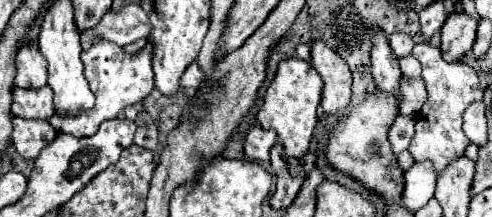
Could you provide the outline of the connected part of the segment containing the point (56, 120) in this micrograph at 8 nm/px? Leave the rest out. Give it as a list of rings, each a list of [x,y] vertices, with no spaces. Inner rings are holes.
[[[100,41],[94,47],[90,47],[88,51],[82,51],[82,63],[84,63],[84,75],[86,81],[96,97],[96,105],[92,109],[82,111],[82,115],[66,115],[66,119],[62,119],[62,115],[54,115],[50,117],[50,125],[66,135],[74,135],[74,137],[90,137],[98,131],[102,121],[108,119],[116,119],[118,113],[128,107],[128,105],[136,105],[140,103],[152,89],[154,89],[154,71],[152,71],[152,47],[150,43],[140,49],[134,55],[128,55],[122,51],[122,47],[116,47],[114,43],[108,41]]]

